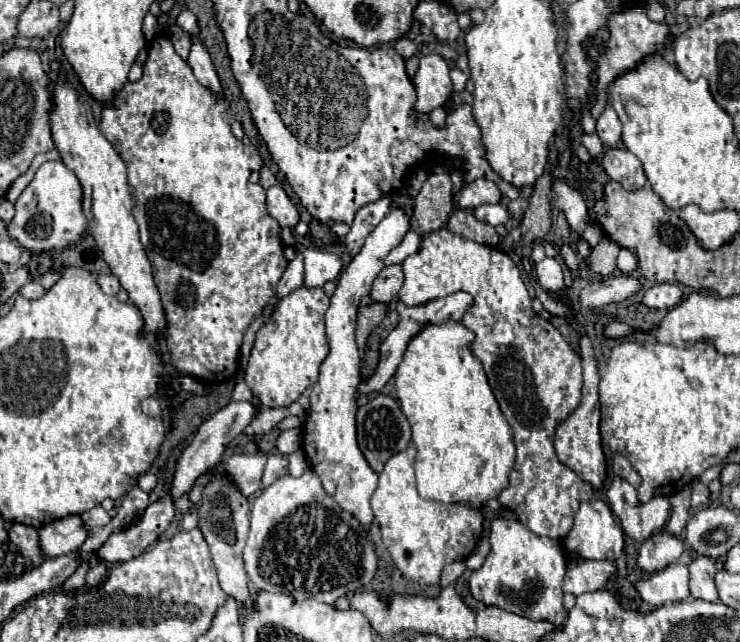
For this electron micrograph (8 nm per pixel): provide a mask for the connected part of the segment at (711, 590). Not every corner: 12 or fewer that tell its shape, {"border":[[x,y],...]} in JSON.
{"border":[[696,557],[690,565],[690,595],[718,601],[716,561]]}

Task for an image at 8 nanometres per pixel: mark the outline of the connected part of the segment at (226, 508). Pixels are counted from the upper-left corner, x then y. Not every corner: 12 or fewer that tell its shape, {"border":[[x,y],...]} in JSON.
{"border":[[228,477],[204,487],[200,529],[220,587],[250,601],[248,499]]}

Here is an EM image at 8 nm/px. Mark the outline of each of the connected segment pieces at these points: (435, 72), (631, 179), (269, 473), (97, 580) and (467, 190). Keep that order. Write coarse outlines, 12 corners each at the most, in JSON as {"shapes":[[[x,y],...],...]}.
{"shapes":[[[424,55],[414,77],[416,111],[430,113],[454,91],[450,67]],[[628,149],[602,153],[602,169],[628,191],[646,185],[642,163]],[[270,455],[262,475],[262,489],[286,475],[288,459]],[[92,561],[86,577],[88,587],[102,585],[106,579],[106,565]],[[476,179],[462,187],[460,209],[498,203],[502,195],[492,181]]]}

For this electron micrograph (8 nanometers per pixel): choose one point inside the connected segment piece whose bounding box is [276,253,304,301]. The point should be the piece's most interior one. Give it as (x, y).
(293, 276)

